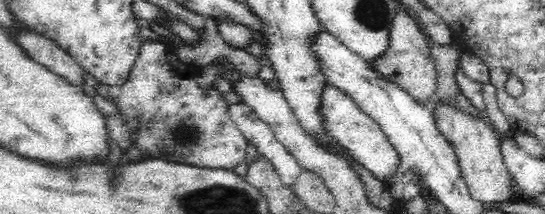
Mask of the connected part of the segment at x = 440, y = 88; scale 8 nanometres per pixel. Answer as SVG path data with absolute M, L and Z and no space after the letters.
M434 44L431 49L436 83L433 94L422 106L433 114L438 106L448 106L473 122L487 121L486 115L474 108L474 104L464 96L462 88L456 82L455 74L462 54L449 45Z

